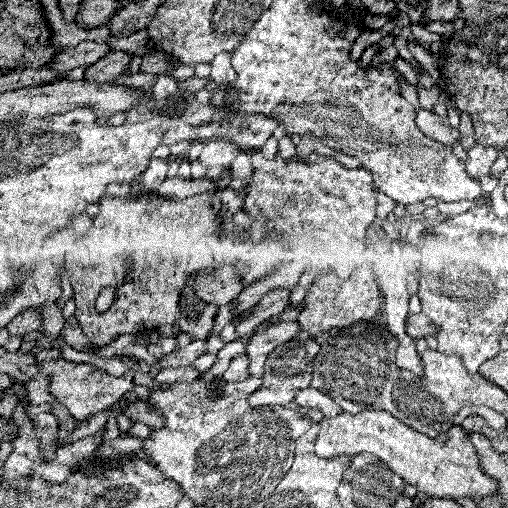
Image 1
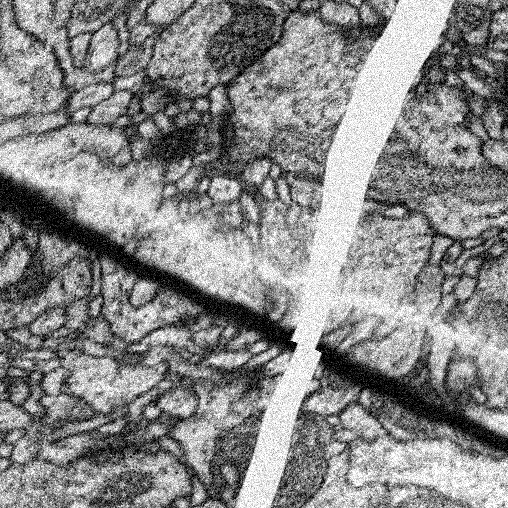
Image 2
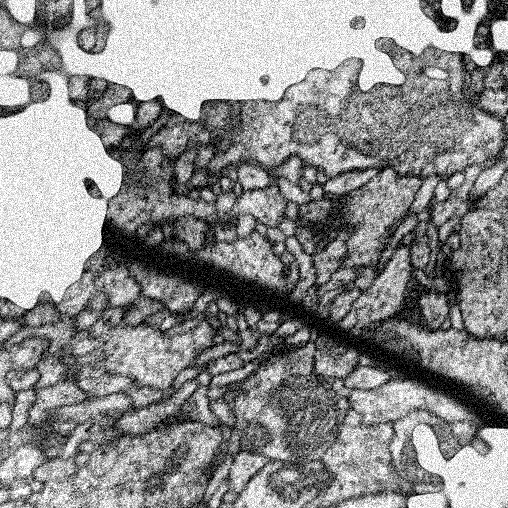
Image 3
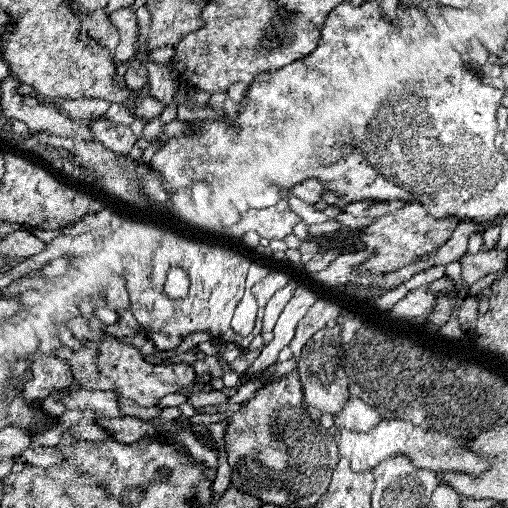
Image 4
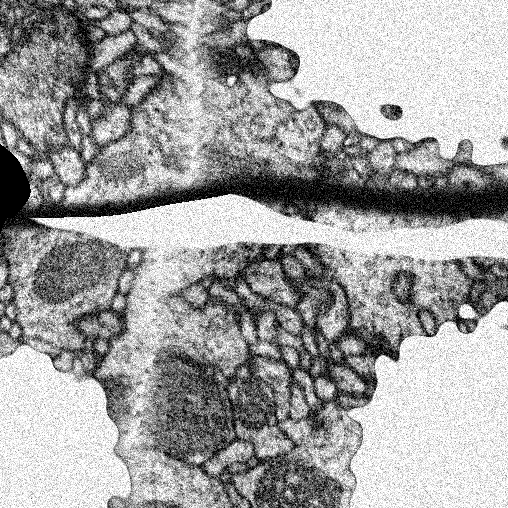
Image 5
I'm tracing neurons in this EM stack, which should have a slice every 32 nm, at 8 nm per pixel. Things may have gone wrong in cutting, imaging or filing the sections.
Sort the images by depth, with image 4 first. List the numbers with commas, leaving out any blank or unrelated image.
4, 3, 2, 1, 5

